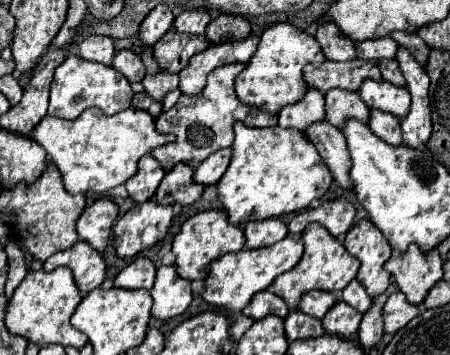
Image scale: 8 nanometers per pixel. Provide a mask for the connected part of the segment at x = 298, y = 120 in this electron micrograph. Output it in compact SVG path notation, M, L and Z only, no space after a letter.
M312 86L306 90L302 100L284 106L278 112L278 126L296 128L300 132L304 132L308 124L318 120L324 120L324 94Z

